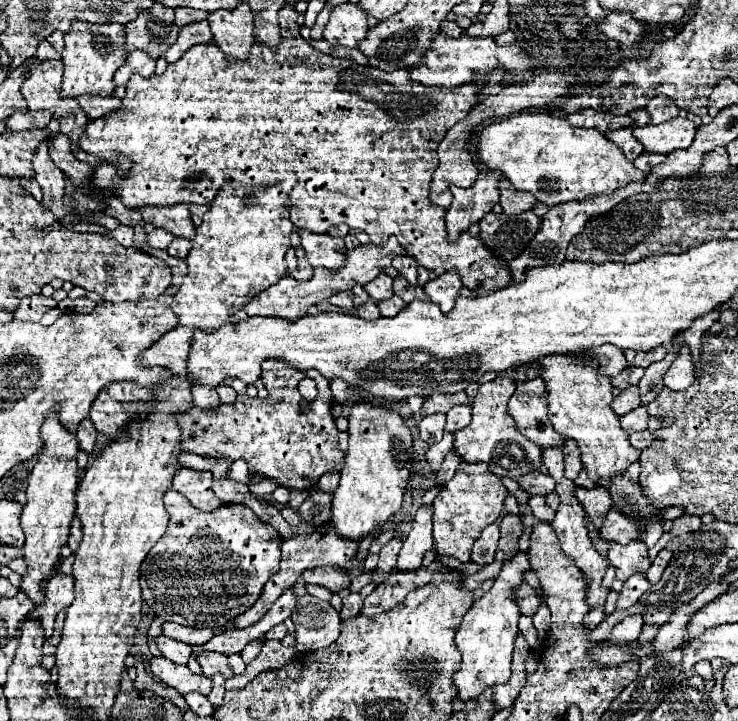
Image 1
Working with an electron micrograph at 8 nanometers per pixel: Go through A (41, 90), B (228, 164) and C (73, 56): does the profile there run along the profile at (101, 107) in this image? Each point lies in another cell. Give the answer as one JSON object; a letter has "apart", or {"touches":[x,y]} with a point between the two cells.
{"A":{"touches":[82,109]},"B":{"touches":[109,112]},"C":{"touches":[95,94]}}

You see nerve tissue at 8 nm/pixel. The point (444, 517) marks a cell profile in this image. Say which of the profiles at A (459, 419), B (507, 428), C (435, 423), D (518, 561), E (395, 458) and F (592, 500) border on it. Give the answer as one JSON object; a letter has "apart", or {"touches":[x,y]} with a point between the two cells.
{"A":"apart","B":{"touches":[487,466]},"C":"apart","D":"apart","E":"apart","F":"apart"}

